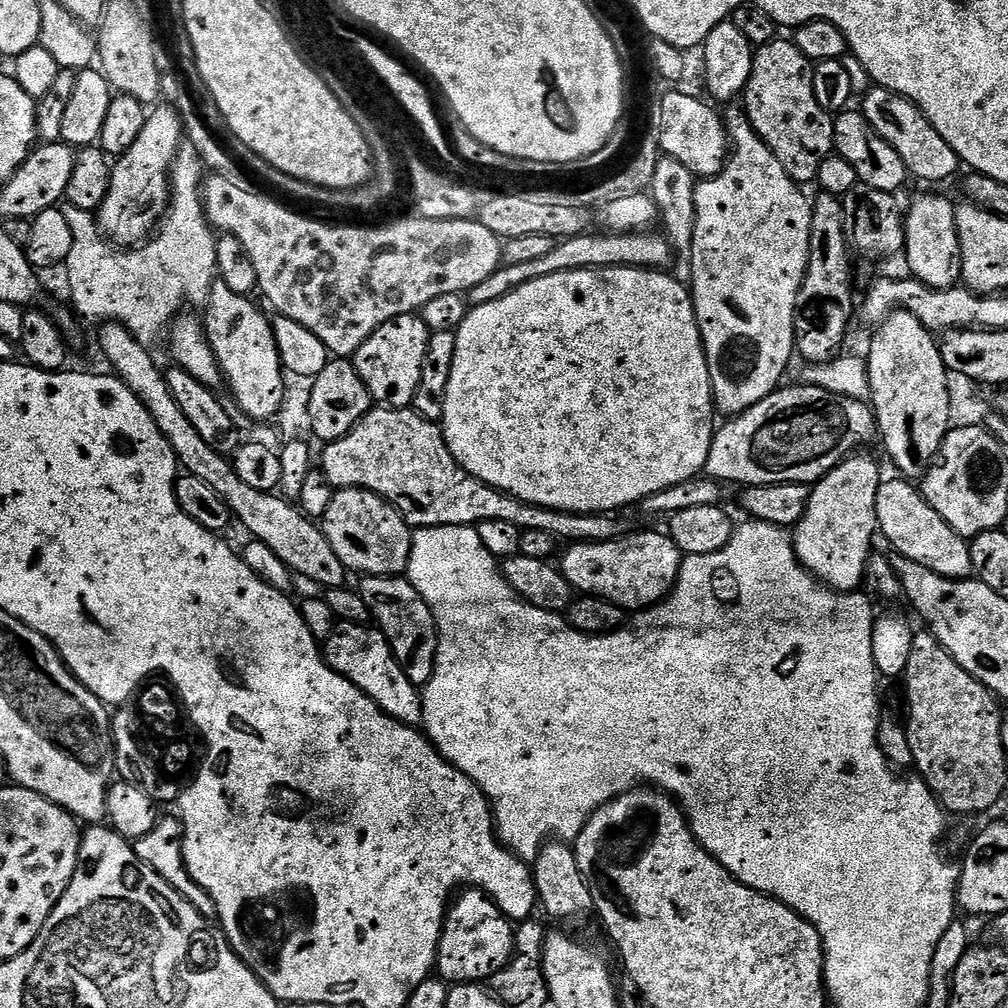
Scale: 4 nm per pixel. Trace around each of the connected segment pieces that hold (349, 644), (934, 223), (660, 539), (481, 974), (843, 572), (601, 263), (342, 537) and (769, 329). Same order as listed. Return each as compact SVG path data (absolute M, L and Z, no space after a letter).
M337 623L334 634L323 641L322 655L335 672L354 682L354 686L366 693L386 715L413 726L423 721L424 702L421 689L412 684L410 678L406 678L406 670L402 670L402 666L394 658L390 642L380 633L379 628L367 623Z
M920 196L906 208L903 255L908 256L909 273L931 288L954 288L962 280L956 209L944 196Z
M636 532L621 540L607 540L590 544L576 542L558 560L563 576L571 582L577 593L601 596L635 614L645 608L652 608L672 593L680 573L682 553L672 537L660 532Z
M468 888L451 901L444 917L444 931L440 933L440 945L436 947L435 971L439 979L452 986L488 982L512 961L515 951L513 921L479 888Z
M853 454L847 460L837 464L834 470L827 472L821 480L811 485L812 493L804 517L797 522L791 533L792 548L800 564L811 572L821 584L835 588L837 592L855 592L861 587L860 583L866 580L868 562L873 555L872 539L877 539L878 525L876 522L876 503L878 490L882 483L880 468L868 456Z
M589 230L577 236L566 236L557 239L554 250L549 250L543 258L510 266L504 264L496 269L486 282L478 282L466 293L472 308L486 306L486 302L494 302L506 294L510 294L518 286L526 282L534 282L538 278L546 278L559 272L573 272L583 268L650 268L664 270L673 263L673 249L666 235L656 230L638 232L609 232L607 230Z
M365 488L333 491L330 507L322 518L322 531L349 573L360 572L364 576L407 573L413 529L400 517L399 510Z
M736 108L726 112L726 127L730 133L730 155L724 168L717 176L701 179L696 185L694 206L696 207L696 225L693 230L693 276L690 281L692 305L698 318L700 337L704 343L706 362L710 370L712 383L712 399L715 407L725 412L725 417L741 416L750 406L762 402L771 392L781 387L784 371L788 368L792 356L796 352L796 335L794 334L794 310L804 275L808 269L808 251L810 250L810 234L812 233L812 204L803 196L801 185L789 178L782 162L764 145L764 139L752 129L752 122L747 115Z

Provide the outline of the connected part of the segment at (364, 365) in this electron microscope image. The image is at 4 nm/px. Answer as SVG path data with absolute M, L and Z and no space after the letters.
M419 314L399 316L387 320L362 346L358 346L354 363L358 370L358 378L366 386L377 405L386 408L406 408L416 396L418 386L422 382L422 358L426 358L426 346L432 333L428 331L426 322Z

